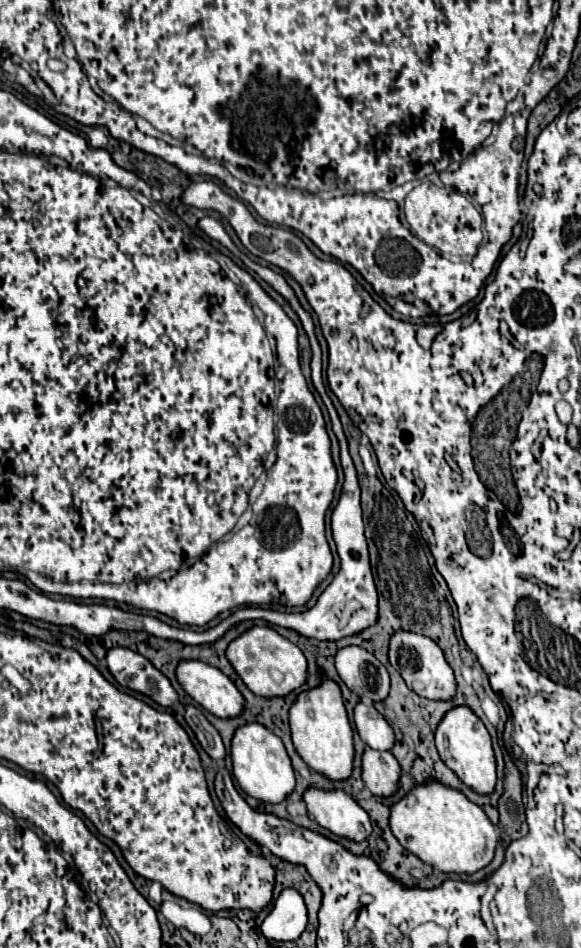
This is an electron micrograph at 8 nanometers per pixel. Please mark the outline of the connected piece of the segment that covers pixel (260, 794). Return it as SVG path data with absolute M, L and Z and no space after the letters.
M246 724L238 728L232 738L230 756L234 778L248 796L266 804L280 804L294 792L296 776L286 754L286 748L282 740L276 734L268 732L268 728L264 728L262 724Z

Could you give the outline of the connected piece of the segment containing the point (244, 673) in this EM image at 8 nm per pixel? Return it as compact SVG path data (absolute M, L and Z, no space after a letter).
M254 626L246 634L236 638L228 646L228 660L232 662L234 670L244 680L244 684L256 696L262 696L262 698L288 696L290 692L298 690L308 676L308 660L304 652L268 626Z

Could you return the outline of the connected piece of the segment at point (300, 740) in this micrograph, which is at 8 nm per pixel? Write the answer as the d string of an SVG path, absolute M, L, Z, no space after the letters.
M324 680L322 686L302 692L296 704L290 708L292 742L300 758L328 780L348 780L354 768L354 734L346 716L346 708L340 696L340 688L332 680Z

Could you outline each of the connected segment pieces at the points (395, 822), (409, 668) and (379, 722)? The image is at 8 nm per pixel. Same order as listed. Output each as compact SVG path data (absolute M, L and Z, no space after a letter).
M444 784L412 788L404 800L392 806L390 828L408 852L444 874L474 874L482 870L492 862L500 842L500 832L484 810L472 804L462 792L444 788Z
M396 632L396 636L392 636L390 640L388 656L390 656L390 664L400 672L408 688L414 690L418 696L428 700L452 700L456 696L454 670L446 662L444 652L434 640L414 632Z
M356 704L354 708L354 722L356 730L362 738L362 742L372 750L392 750L394 746L394 732L390 724L384 720L384 716L374 708L366 704Z

